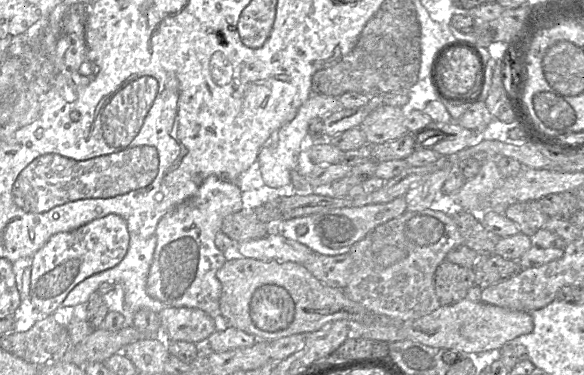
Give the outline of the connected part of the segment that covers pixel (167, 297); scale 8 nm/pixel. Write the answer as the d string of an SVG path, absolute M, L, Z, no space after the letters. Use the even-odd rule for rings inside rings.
M212 175L193 196L164 214L156 227L156 248L146 282L147 294L167 307L197 308L215 320L221 320L219 299L222 286L216 272L226 259L214 240L224 218L242 209L241 190L236 182Z

